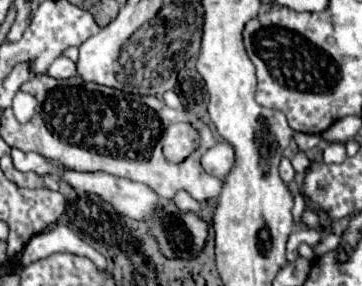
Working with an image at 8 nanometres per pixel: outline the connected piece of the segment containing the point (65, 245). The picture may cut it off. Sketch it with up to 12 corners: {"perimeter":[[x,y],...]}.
{"perimeter":[[63,224],[33,236],[21,266],[39,252],[75,252],[105,270],[105,256]]}

